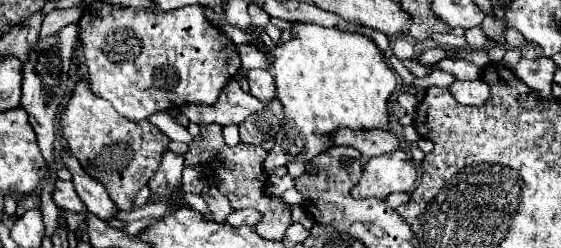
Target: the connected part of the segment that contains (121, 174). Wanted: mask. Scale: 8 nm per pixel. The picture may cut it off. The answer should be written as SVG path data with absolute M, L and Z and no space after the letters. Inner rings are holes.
M85 78L77 82L67 108L61 114L61 130L71 154L79 158L79 164L85 172L89 172L107 188L119 210L131 210L137 192L155 174L161 154L169 144L169 138L151 122L139 126L125 116L119 116L119 112L115 112L107 100L91 92Z

